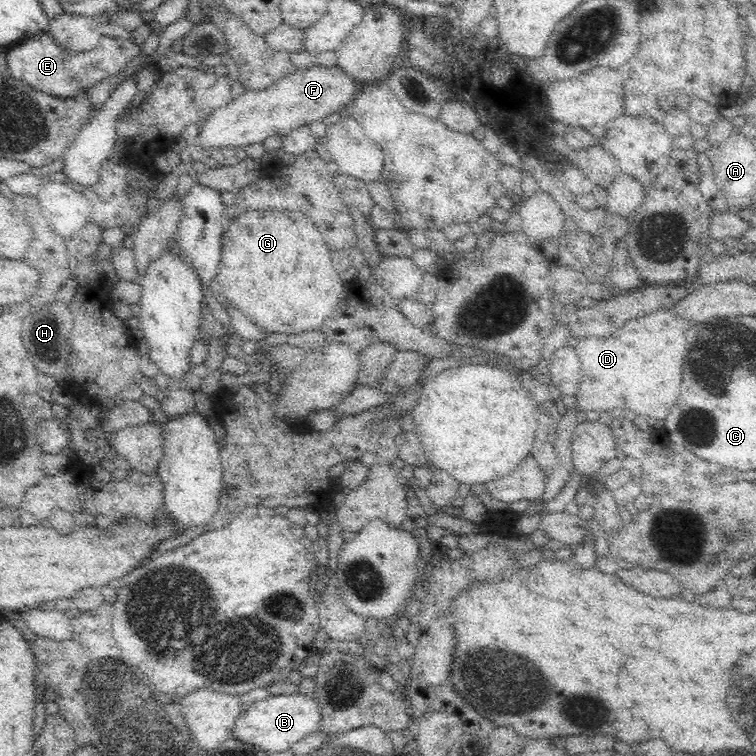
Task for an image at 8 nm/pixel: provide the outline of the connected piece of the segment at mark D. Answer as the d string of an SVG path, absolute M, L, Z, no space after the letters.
M674 306L639 317L628 320L622 328L608 337L585 335L573 342L572 346L578 353L582 369L582 380L578 384L578 393L574 395L576 405L573 409L576 412L600 413L621 408L626 412L633 411L636 416L652 422L652 418L666 418L668 410L676 404L678 388L682 382L682 362L687 352L685 333L692 323L689 318L678 315Z

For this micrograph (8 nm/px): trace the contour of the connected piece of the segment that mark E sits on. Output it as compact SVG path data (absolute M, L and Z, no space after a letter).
M47 33L29 35L20 44L5 51L7 73L16 80L25 82L36 90L54 97L71 97L78 91L88 91L94 84L107 76L119 74L127 68L141 52L141 45L131 39L101 36L96 48L88 52L65 52L53 43Z

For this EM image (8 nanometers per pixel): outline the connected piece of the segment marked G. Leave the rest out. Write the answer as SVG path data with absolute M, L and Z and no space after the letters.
M243 211L223 231L216 285L219 292L224 293L228 299L229 305L236 306L255 326L266 333L295 336L318 331L343 297L345 284L340 279L340 272L351 266L347 254L330 254L328 250L328 243L316 223L298 211Z

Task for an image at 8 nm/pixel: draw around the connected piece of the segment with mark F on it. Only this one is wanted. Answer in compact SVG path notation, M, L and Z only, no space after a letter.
M315 64L312 68L296 69L296 72L286 75L284 78L273 82L268 88L253 91L245 89L242 95L233 99L224 106L215 108L206 120L202 121L200 132L195 142L202 147L242 147L261 143L272 135L286 135L301 126L308 126L312 122L322 121L332 113L338 113L340 108L346 106L361 87L361 83L354 77L344 73L338 66L326 68Z

